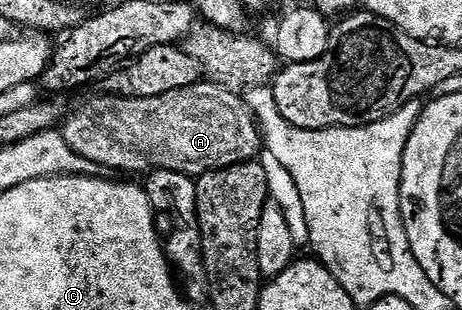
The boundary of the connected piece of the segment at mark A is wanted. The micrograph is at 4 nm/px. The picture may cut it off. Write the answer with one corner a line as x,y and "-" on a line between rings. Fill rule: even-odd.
199,80
194,86
148,99
121,98
119,94
105,92
99,95
99,98
90,98
75,110
73,107
60,129
72,152
84,156
84,160
92,160
100,168
106,169
107,166
110,170
127,170
139,176
152,170
171,170
197,176
207,174
210,170
235,166
238,162
257,159
264,146
262,132
254,113
246,107
245,97
215,82

